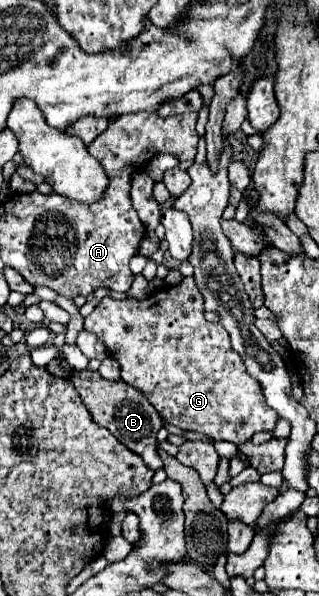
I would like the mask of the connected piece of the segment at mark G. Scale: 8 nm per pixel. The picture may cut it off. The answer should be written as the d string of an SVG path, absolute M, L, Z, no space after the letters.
M185 277L175 287L159 289L143 301L115 301L105 297L95 311L85 317L85 329L105 343L109 355L121 365L121 379L145 393L165 423L203 433L213 441L231 441L235 445L249 441L257 431L275 429L279 415L267 405L259 381L247 373L243 359L231 349L229 333L221 323L209 323L203 317L203 295L193 277Z

